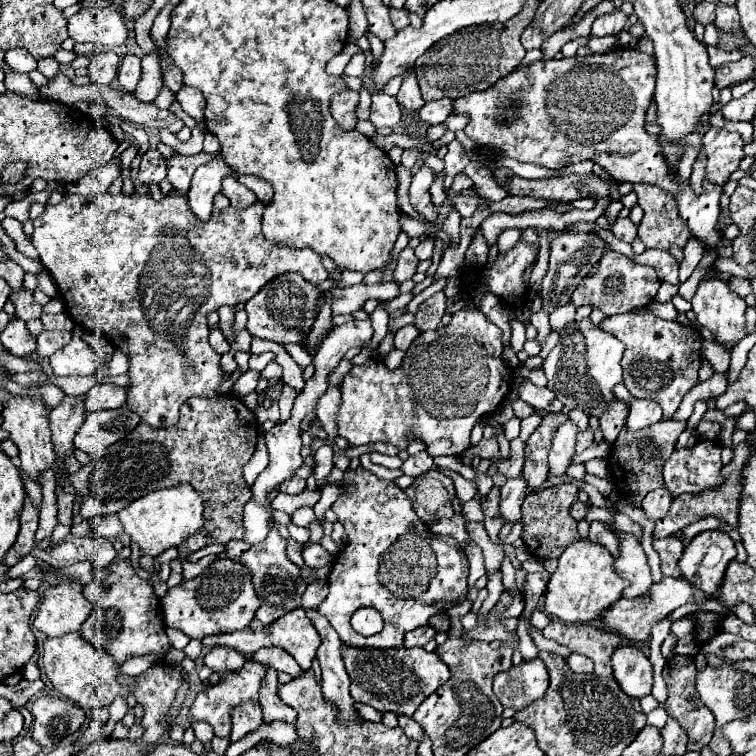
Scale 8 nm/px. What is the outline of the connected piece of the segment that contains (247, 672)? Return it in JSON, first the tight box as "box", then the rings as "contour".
{"box":[190,661,266,737],"contour":[[[246,661],[244,667],[236,673],[236,675],[228,675],[226,679],[222,679],[218,685],[208,687],[206,691],[202,691],[196,701],[190,707],[190,723],[194,721],[208,721],[214,727],[214,735],[216,737],[230,737],[230,721],[232,721],[232,709],[234,705],[248,701],[248,699],[258,699],[258,689],[260,689],[260,681],[266,675],[266,667],[256,663],[256,661]]]}

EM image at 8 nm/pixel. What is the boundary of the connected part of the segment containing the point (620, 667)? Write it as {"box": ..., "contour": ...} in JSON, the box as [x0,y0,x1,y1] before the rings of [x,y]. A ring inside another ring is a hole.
{"box":[612,645,652,699],"contour":[[[622,645],[612,655],[614,679],[632,699],[642,699],[652,691],[652,665],[648,657],[630,645]]]}

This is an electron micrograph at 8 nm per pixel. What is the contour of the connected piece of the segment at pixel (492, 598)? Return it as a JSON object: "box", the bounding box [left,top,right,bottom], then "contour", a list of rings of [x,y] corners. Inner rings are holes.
{"box":[480,573,504,613],"contour":[[[494,573],[494,575],[488,579],[486,589],[488,589],[488,597],[482,601],[480,613],[488,613],[488,611],[498,603],[498,599],[500,599],[500,595],[502,595],[502,591],[504,591],[504,587],[502,587],[502,575],[500,575],[500,573]]]}

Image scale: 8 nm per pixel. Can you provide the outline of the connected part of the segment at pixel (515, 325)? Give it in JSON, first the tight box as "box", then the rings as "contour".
{"box":[512,319,526,353],"contour":[[[512,319],[512,349],[514,353],[520,353],[524,349],[526,343],[526,335],[524,335],[524,325],[518,319]]]}

